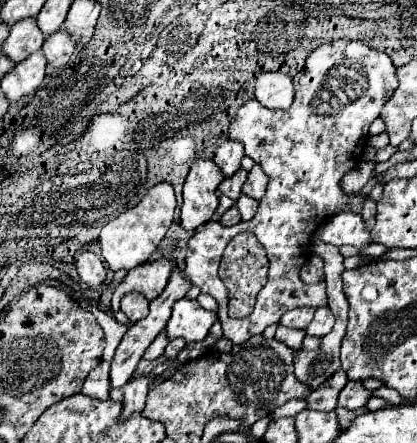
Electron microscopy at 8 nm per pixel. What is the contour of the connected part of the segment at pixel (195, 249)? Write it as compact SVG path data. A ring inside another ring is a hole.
M335 40L331 44L321 44L317 50L313 50L307 60L305 68L295 76L295 102L291 108L273 112L265 110L257 100L245 102L235 118L229 124L229 138L237 140L245 146L245 156L255 160L255 164L261 166L261 170L269 176L267 184L267 194L259 202L259 210L253 220L249 222L239 222L235 226L223 226L219 222L207 222L193 234L193 238L187 244L187 264L185 264L185 274L193 282L193 286L199 286L201 292L211 294L219 306L217 316L223 326L225 338L229 338L233 344L243 344L255 334L263 334L263 330L271 324L277 324L281 314L293 308L301 306L311 306L311 308L321 308L327 306L327 294L325 294L325 284L305 284L299 280L299 270L303 262L309 256L309 246L311 246L311 236L317 228L317 216L333 216L341 210L353 210L361 212L365 198L355 196L355 194L343 194L339 180L343 174L347 174L351 168L359 165L359 158L362 158L365 144L367 144L367 134L371 122L381 114L381 108L389 100L391 92L397 90L397 74L391 58L385 52L373 50L363 42L355 40ZM241 232L253 232L263 248L267 250L269 258L269 280L265 288L257 294L255 310L251 316L241 318L241 320L231 320L228 316L227 304L229 294L224 284L219 284L217 268L219 260L223 256L225 246L229 240Z

